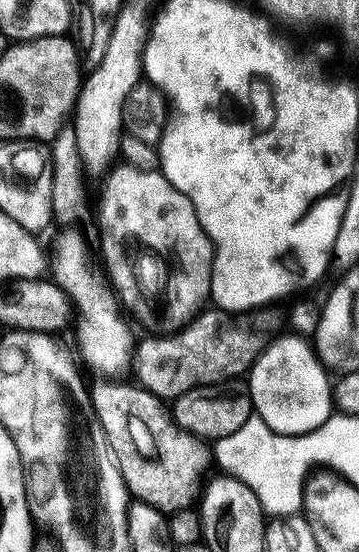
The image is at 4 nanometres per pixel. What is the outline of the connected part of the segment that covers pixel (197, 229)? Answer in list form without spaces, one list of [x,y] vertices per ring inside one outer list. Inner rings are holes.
[[[121,163],[109,170],[104,181],[97,225],[101,228],[99,257],[109,284],[113,286],[118,302],[128,312],[130,309],[143,324],[150,325],[153,328],[150,330],[161,335],[180,333],[206,308],[210,300],[213,243],[199,223],[199,215],[195,215],[191,199],[187,199],[183,191],[175,188],[164,173],[139,171]],[[132,241],[141,249],[150,249],[155,256],[162,257],[169,264],[169,278],[165,281],[165,302],[161,305],[158,317],[148,295],[141,290],[141,281],[129,262],[129,244]]]

